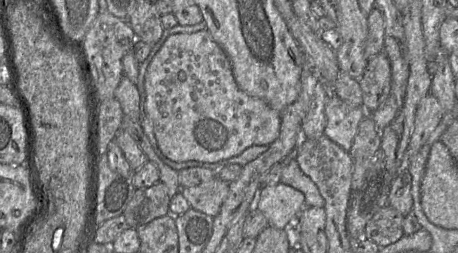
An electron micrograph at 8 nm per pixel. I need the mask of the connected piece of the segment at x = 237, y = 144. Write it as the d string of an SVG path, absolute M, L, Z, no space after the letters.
M207 30L170 35L148 66L144 89L146 113L159 149L172 161L216 163L237 156L253 145L270 145L278 137L280 113L262 99L239 89L227 55Z

